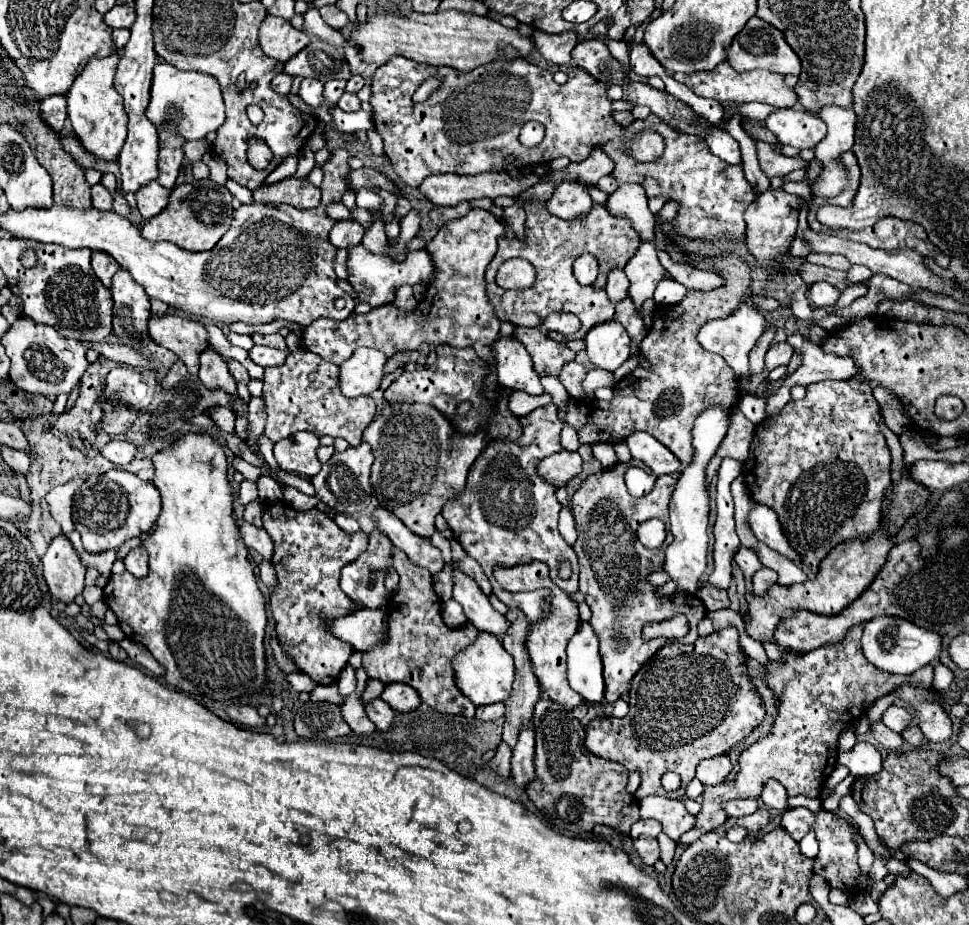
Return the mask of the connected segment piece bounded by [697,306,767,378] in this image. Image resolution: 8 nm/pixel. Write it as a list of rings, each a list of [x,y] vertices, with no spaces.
[[[739,306],[737,312],[733,312],[731,316],[721,318],[721,320],[709,320],[705,326],[701,326],[701,330],[697,334],[697,340],[705,350],[719,354],[733,368],[735,376],[741,378],[741,376],[749,376],[747,354],[755,346],[757,338],[763,334],[765,328],[767,328],[767,320],[763,318],[763,314],[757,308]]]

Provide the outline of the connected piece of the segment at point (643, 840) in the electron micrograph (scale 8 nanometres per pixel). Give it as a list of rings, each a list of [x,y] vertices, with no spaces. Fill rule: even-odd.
[[[639,836],[637,840],[633,840],[633,844],[635,844],[637,854],[641,856],[641,860],[647,866],[653,866],[659,860],[659,844],[657,844],[655,838],[651,838],[651,836]]]

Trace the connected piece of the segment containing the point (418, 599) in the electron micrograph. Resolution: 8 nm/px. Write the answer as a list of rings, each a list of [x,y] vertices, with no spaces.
[[[393,548],[393,568],[399,574],[399,588],[391,594],[389,616],[387,616],[387,640],[377,648],[363,652],[363,668],[367,676],[381,680],[383,684],[405,682],[413,686],[421,700],[443,714],[463,714],[465,718],[475,716],[475,706],[465,698],[455,682],[451,670],[451,658],[469,646],[477,638],[477,628],[465,624],[461,628],[445,626],[441,618],[439,596],[433,590],[431,572],[411,564],[411,560],[399,548]]]

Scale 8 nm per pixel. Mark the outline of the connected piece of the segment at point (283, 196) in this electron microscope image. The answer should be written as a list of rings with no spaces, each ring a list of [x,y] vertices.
[[[287,178],[271,186],[259,186],[255,190],[255,202],[259,204],[289,204],[301,210],[313,210],[321,202],[321,190],[311,182]]]

